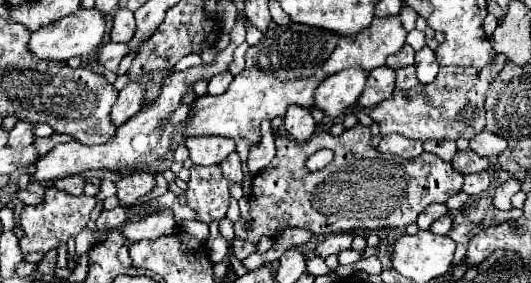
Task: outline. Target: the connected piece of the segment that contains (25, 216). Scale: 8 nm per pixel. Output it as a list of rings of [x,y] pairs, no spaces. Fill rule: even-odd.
[[[48,187],[48,195],[44,197],[44,203],[34,207],[24,207],[20,213],[20,227],[24,229],[24,237],[18,241],[20,251],[24,255],[28,253],[48,253],[50,249],[58,249],[60,243],[68,243],[68,239],[76,237],[82,229],[86,229],[90,221],[90,211],[94,209],[96,199],[88,195],[72,197],[68,193],[58,191],[56,187]]]

